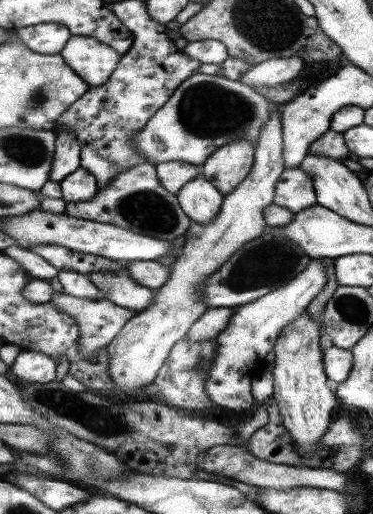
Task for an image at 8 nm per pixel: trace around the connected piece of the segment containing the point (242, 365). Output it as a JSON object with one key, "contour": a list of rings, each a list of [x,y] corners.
{"contour":[[[312,259],[308,266],[288,283],[246,305],[232,308],[234,313],[228,327],[220,331],[214,339],[218,344],[216,359],[210,367],[208,379],[204,381],[206,394],[214,405],[236,413],[243,413],[246,409],[254,410],[254,405],[259,406],[253,397],[253,385],[263,377],[266,357],[274,351],[274,344],[282,328],[292,324],[300,314],[306,312],[310,301],[324,289],[324,285],[326,285],[324,260]]]}

